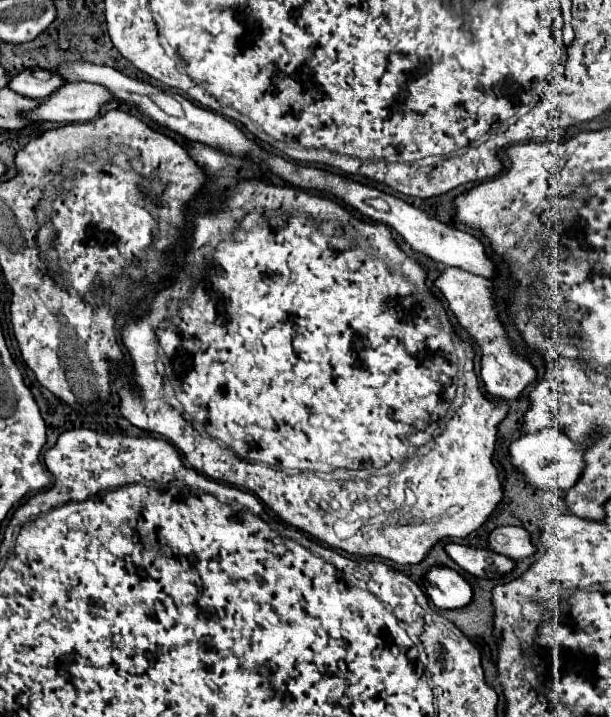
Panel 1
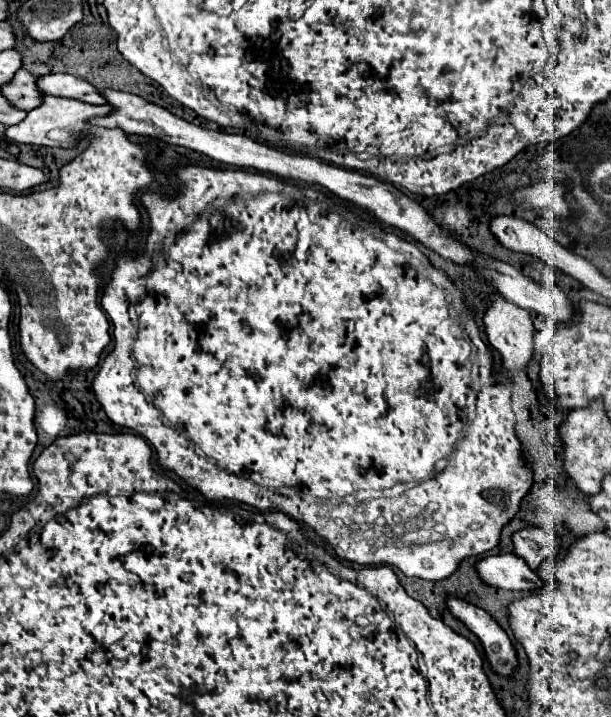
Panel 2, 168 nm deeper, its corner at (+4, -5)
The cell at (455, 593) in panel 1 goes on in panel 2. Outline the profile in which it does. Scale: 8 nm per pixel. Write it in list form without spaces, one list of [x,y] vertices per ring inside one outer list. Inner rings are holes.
[[[455,597],[447,599],[447,607],[479,637],[491,671],[509,679],[517,667],[517,651],[513,649],[507,633],[497,625],[497,621],[487,611]]]

